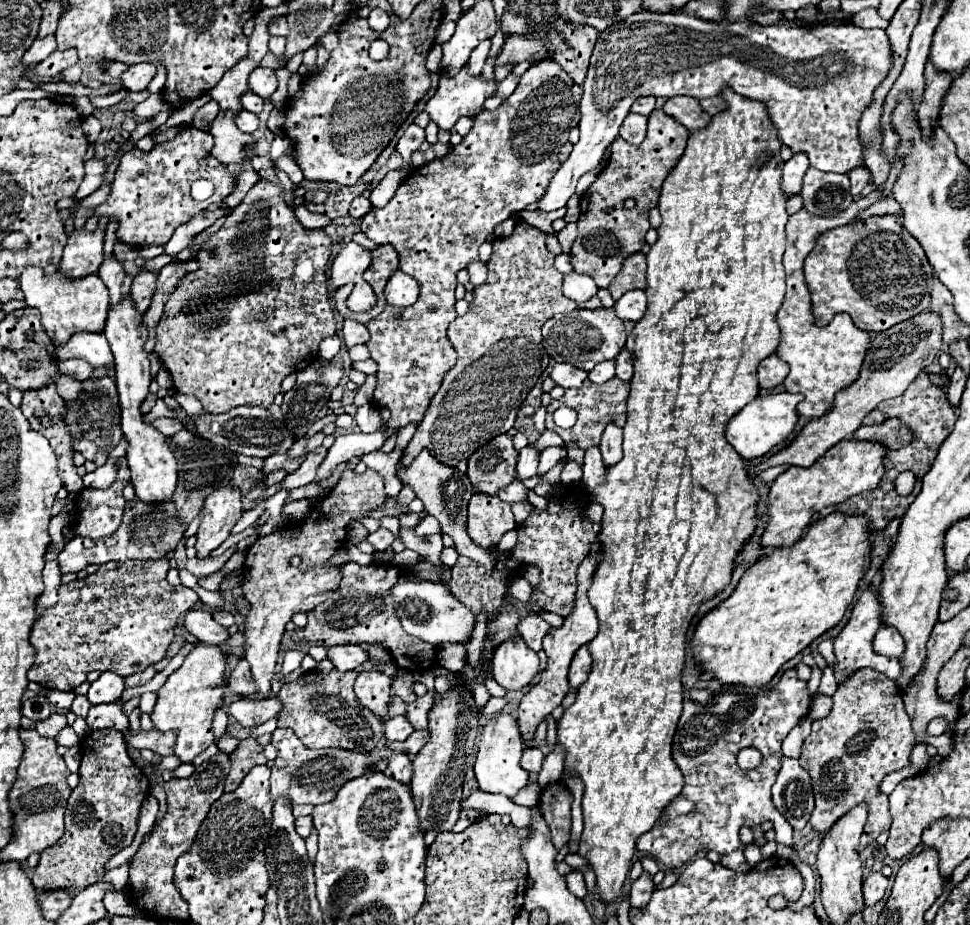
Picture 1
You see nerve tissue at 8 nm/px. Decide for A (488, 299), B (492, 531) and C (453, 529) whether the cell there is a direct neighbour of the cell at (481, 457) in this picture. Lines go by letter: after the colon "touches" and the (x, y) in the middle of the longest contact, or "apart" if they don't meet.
A: touches (485, 443)
B: touches (485, 493)
C: touches (469, 481)

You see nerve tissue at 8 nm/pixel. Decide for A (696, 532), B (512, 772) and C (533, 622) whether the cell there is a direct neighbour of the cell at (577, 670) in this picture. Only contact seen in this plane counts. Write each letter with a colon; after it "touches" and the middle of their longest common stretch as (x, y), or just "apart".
A: touches (590, 666)
B: apart
C: apart

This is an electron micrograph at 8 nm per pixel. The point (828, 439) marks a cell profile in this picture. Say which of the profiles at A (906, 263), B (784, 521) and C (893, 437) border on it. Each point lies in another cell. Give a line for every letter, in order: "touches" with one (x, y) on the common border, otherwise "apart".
A: touches (902, 320)
B: touches (821, 455)
C: touches (854, 430)

